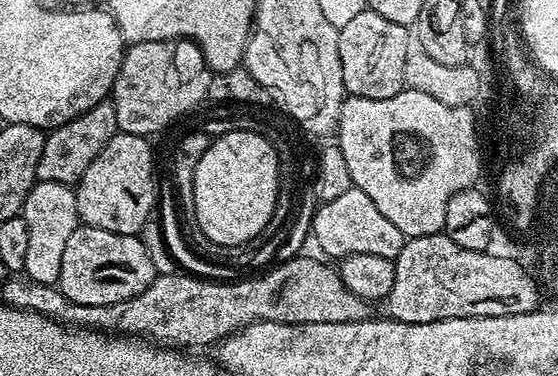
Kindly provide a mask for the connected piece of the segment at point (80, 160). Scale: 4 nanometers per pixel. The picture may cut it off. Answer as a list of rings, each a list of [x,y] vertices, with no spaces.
[[[106,99],[91,107],[91,111],[63,123],[58,129],[48,130],[43,143],[43,155],[39,155],[38,181],[54,181],[67,186],[80,181],[83,171],[91,167],[95,155],[99,155],[99,151],[103,151],[105,144],[113,138],[117,129],[115,115],[112,100]]]

